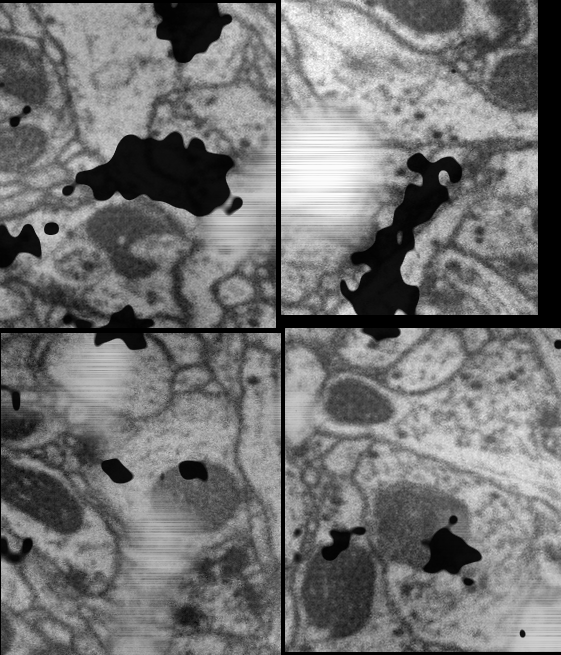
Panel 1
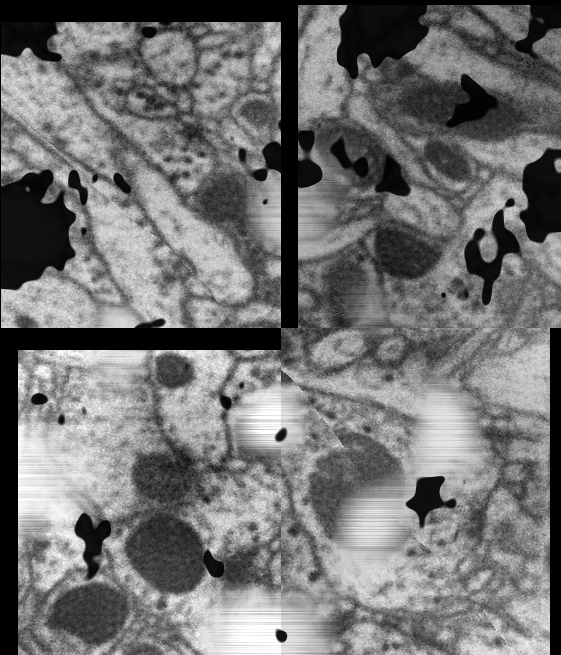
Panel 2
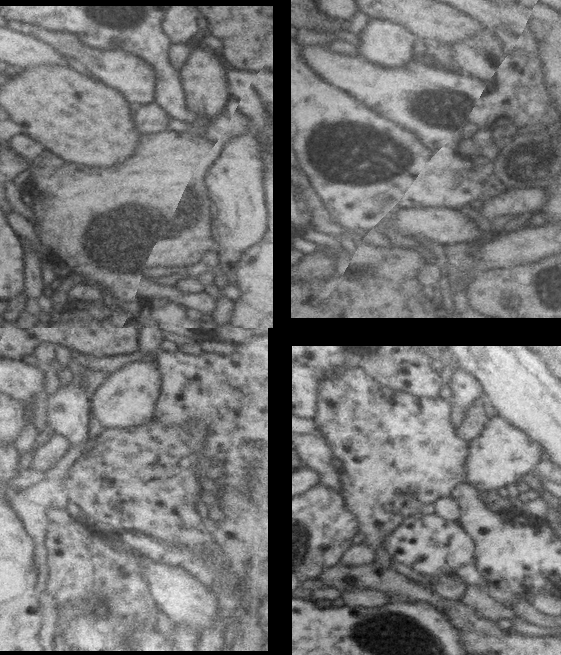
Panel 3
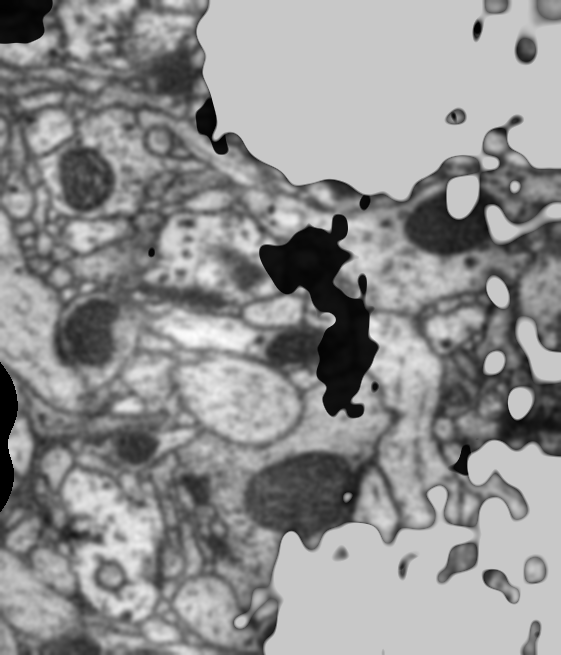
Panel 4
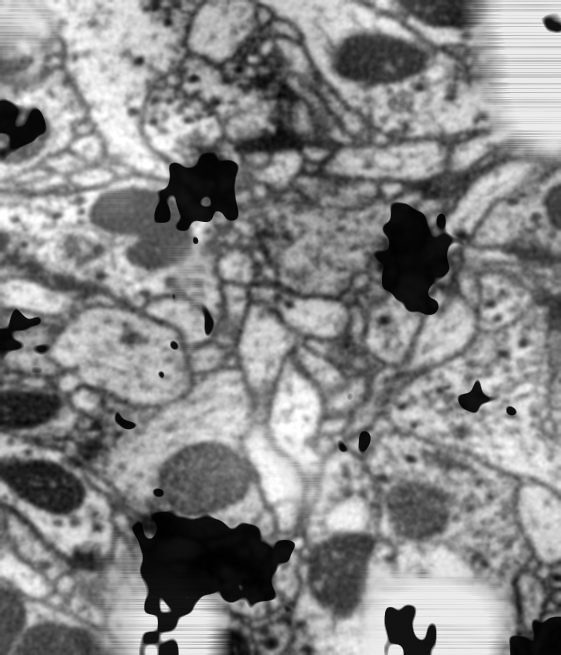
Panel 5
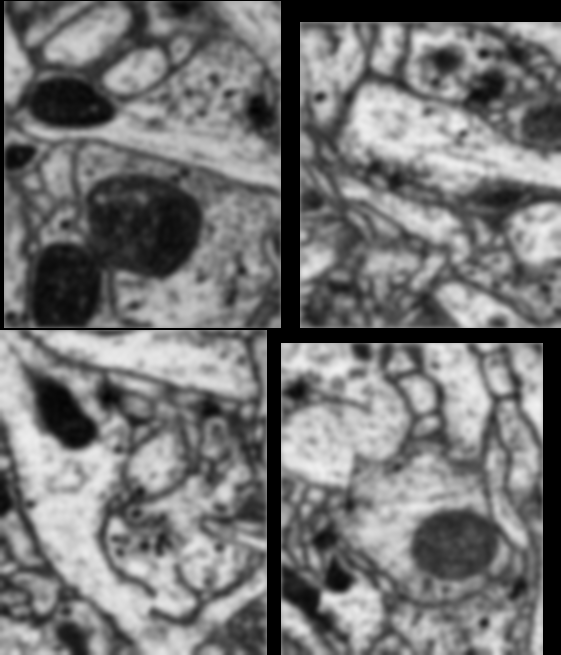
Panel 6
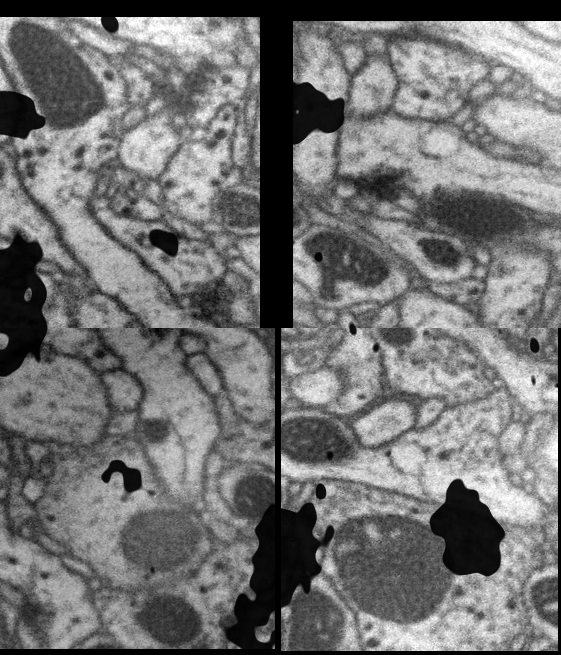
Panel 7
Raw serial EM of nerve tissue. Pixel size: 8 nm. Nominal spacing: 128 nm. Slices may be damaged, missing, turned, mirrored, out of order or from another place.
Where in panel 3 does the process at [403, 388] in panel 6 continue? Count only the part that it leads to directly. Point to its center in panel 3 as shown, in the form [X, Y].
[121, 70]

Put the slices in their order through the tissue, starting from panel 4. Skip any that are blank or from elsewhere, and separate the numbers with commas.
4, 3, 5, 1, 6, 7, 2

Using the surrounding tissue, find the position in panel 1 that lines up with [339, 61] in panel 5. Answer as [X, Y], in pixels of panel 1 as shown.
[324, 64]

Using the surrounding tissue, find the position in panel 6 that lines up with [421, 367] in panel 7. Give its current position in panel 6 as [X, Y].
[163, 24]

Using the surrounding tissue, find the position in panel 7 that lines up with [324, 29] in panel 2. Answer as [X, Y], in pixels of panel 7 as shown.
[311, 141]

